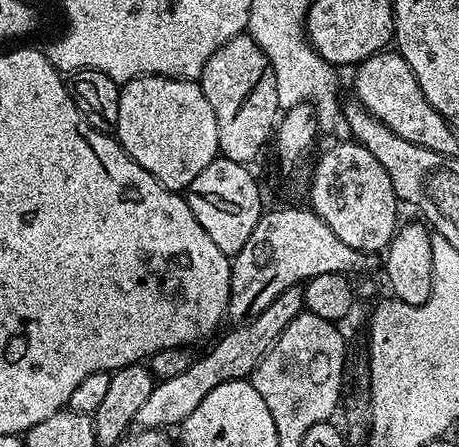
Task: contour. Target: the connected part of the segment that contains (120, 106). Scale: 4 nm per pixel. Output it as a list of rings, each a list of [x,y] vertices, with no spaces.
[[[138,77],[132,81],[122,82],[119,91],[119,102],[117,103],[117,123],[113,133],[121,148],[138,165],[145,167],[145,171],[149,171],[149,175],[153,175],[153,179],[160,181],[166,189],[186,191],[189,183],[193,183],[193,179],[197,179],[197,175],[201,175],[201,171],[205,171],[205,167],[209,167],[209,163],[213,163],[213,159],[220,156],[219,140],[217,139],[217,115],[213,115],[213,107],[209,107],[209,99],[205,99],[205,91],[200,87],[198,80],[195,79],[184,79],[182,77]]]

